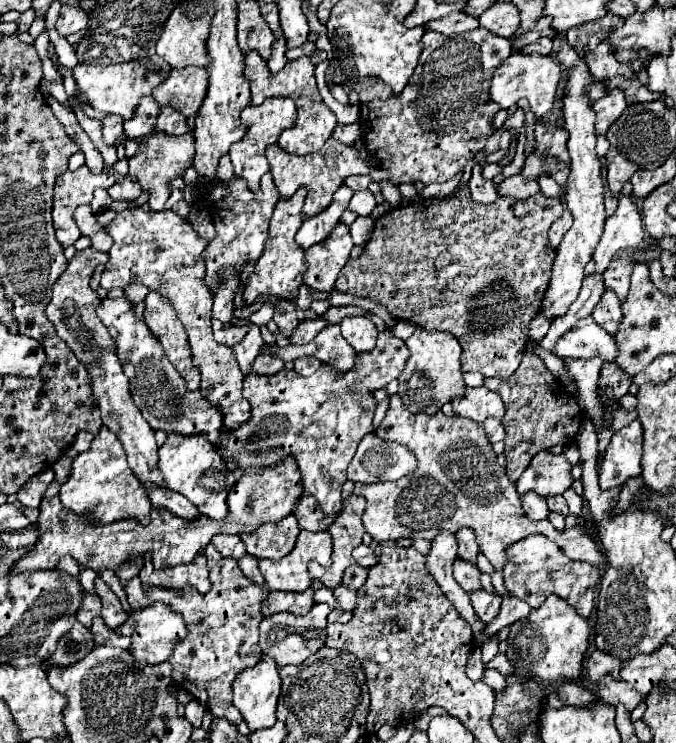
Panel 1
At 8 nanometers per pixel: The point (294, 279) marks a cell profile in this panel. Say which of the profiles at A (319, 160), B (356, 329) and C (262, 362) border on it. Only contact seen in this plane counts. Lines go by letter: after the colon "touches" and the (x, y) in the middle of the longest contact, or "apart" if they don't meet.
A: touches (304, 201)
B: apart
C: apart

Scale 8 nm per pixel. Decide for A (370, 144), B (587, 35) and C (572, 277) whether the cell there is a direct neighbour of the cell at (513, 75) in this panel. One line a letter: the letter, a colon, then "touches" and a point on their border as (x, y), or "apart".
A: touches (490, 82)
B: apart
C: touches (562, 66)

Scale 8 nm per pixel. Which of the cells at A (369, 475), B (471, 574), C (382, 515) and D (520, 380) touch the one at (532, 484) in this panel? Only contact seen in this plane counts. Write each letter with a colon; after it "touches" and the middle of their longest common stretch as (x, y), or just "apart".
A: apart
B: apart
C: touches (516, 490)
D: touches (529, 464)

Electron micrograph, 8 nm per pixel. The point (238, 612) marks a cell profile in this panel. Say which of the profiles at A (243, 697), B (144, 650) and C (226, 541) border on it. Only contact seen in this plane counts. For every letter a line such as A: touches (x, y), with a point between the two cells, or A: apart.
A: touches (232, 685)
B: touches (183, 638)
C: touches (229, 557)

